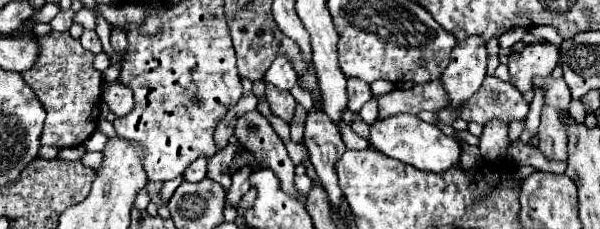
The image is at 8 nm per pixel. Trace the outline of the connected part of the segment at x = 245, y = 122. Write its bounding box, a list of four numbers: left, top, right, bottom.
[234,111,306,203]

